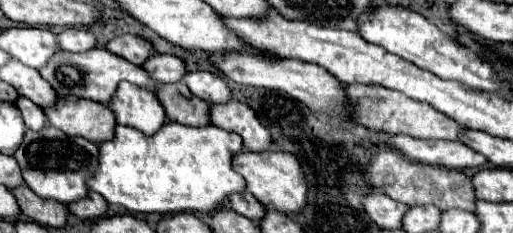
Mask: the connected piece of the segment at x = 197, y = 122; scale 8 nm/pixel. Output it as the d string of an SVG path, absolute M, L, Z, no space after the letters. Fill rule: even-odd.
M184 81L168 83L168 85L158 83L154 93L170 121L176 121L180 125L192 125L192 127L202 127L210 123L208 103L192 95L190 89L184 85Z

